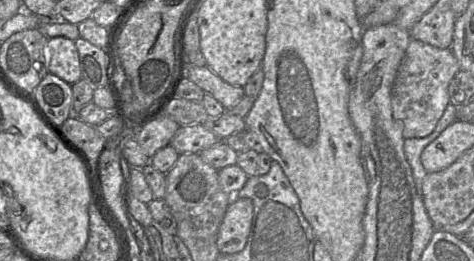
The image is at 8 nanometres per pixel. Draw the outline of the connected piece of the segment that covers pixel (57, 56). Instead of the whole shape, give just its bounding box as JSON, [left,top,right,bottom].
[47,37,81,85]

